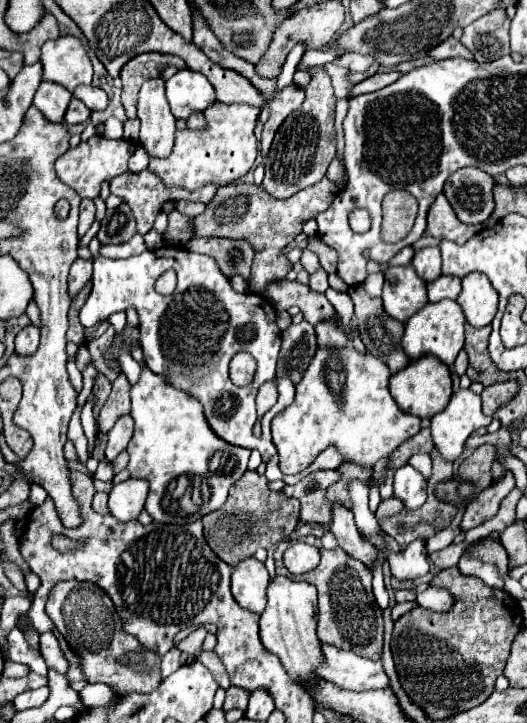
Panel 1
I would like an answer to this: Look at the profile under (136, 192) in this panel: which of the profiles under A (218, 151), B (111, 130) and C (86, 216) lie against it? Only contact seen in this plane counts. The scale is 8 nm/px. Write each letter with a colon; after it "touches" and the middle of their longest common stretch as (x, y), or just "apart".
A: touches (180, 186)
B: apart
C: apart

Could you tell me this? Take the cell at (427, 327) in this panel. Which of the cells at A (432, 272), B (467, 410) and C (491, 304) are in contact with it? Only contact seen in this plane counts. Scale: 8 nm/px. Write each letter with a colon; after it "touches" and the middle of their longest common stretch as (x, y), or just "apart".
A: apart
B: apart
C: touches (463, 310)

